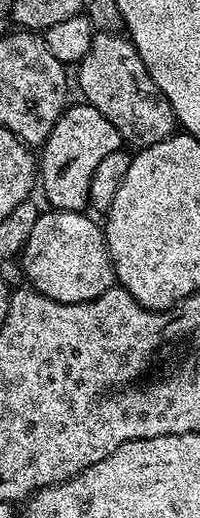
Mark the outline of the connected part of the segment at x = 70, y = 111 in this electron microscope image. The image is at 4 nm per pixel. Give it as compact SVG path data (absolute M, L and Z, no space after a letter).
M69 104L65 108L38 153L38 185L44 188L47 204L54 209L83 210L89 204L88 192L98 163L122 148L118 127L114 127L114 123L110 123L110 119L94 106L79 104Z

